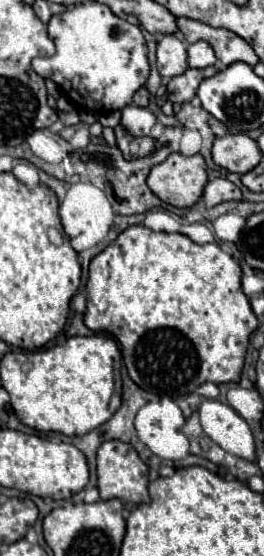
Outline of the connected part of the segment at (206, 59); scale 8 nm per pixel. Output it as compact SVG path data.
M196 41L196 43L188 45L188 65L196 67L196 69L216 65L214 49L206 41Z

